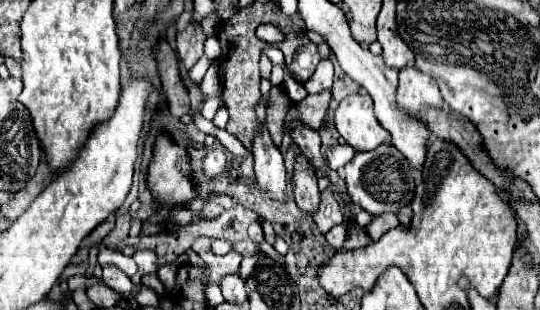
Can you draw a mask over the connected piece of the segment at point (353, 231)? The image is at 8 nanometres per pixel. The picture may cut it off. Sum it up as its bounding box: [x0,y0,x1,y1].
[343,217,371,249]

